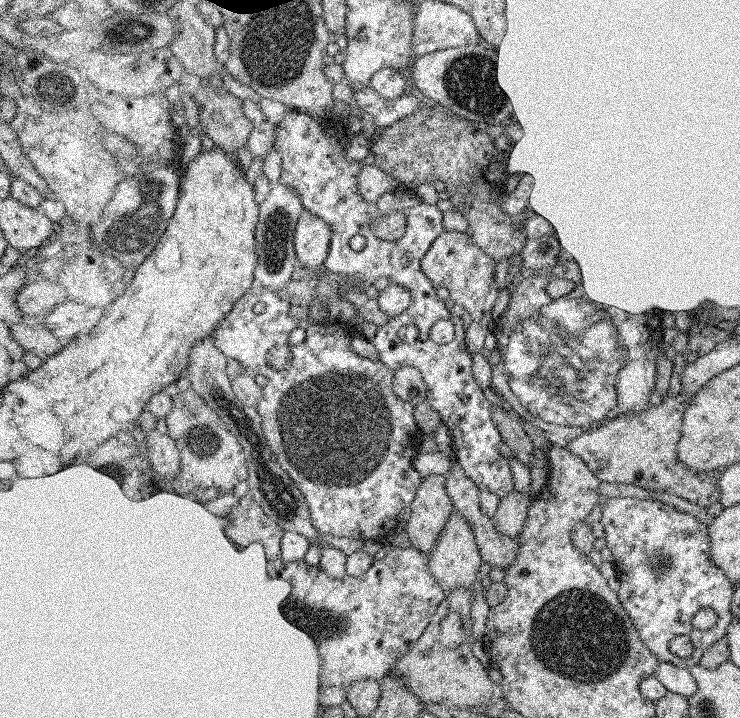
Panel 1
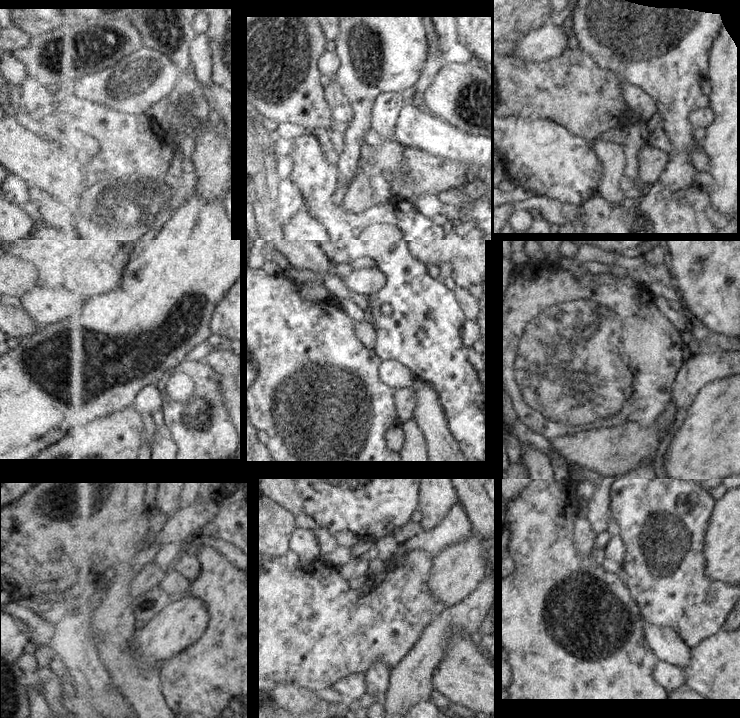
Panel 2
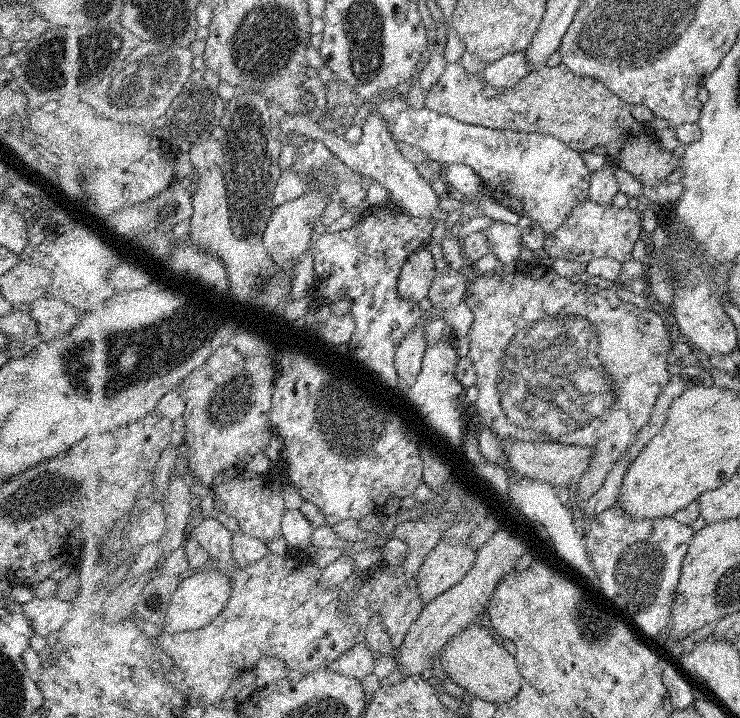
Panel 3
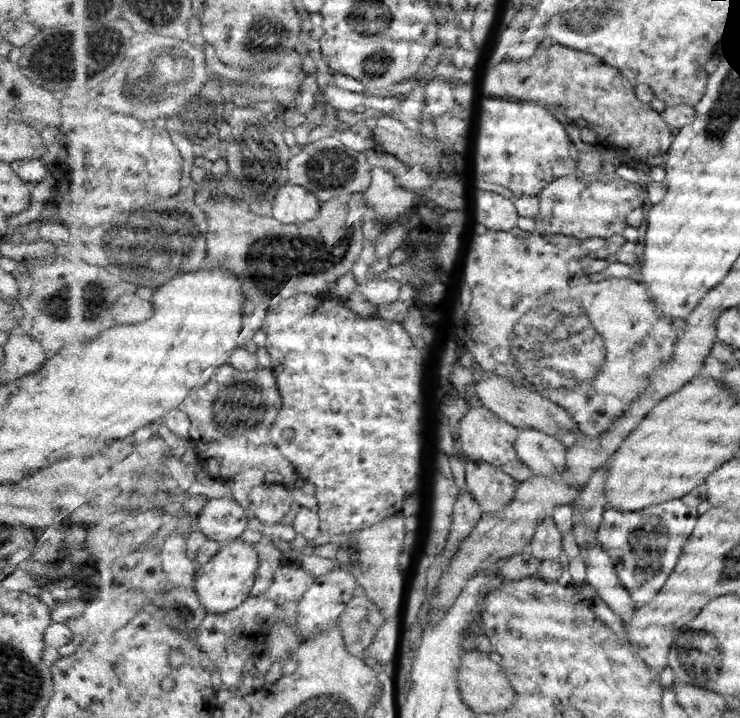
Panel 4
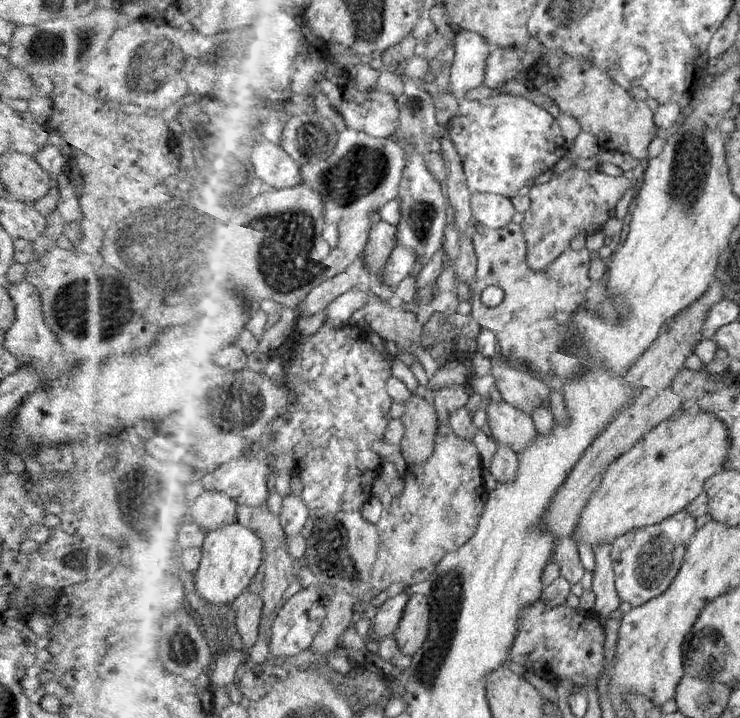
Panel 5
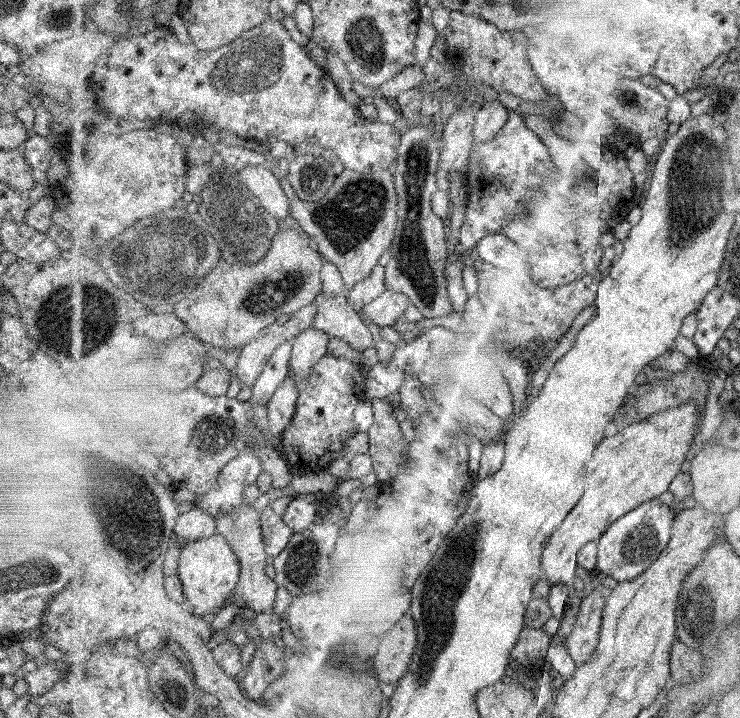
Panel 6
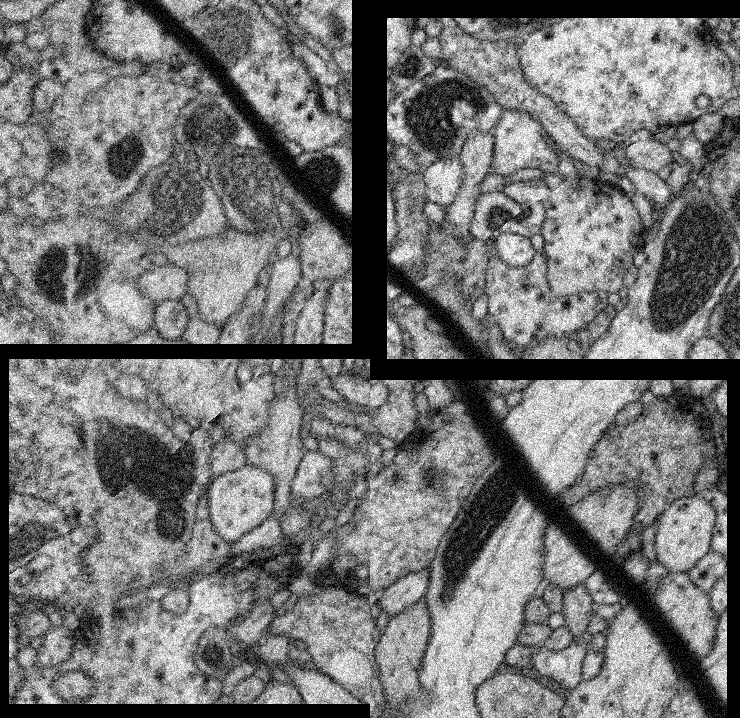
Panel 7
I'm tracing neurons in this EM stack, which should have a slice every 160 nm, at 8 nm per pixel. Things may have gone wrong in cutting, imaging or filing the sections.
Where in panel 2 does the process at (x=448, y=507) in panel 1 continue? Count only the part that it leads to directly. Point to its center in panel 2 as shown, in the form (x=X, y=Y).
(x=438, y=496)

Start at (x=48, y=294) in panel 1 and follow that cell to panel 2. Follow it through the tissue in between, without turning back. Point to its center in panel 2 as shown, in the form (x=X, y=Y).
(x=8, y=276)

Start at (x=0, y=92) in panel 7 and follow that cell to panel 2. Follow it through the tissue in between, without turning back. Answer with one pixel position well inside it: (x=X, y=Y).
(x=7, y=223)

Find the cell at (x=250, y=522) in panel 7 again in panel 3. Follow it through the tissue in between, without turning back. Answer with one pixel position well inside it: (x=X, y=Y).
(x=199, y=601)

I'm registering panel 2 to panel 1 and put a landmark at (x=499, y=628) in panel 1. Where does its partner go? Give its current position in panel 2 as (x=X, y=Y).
(x=507, y=609)

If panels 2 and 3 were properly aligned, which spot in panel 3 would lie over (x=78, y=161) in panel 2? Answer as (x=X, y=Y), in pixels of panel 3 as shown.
(x=79, y=172)

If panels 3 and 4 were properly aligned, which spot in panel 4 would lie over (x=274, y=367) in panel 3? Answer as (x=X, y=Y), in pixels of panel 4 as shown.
(x=276, y=389)

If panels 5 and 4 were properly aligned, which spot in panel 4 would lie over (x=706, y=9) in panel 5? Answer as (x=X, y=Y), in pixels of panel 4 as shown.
(x=713, y=11)

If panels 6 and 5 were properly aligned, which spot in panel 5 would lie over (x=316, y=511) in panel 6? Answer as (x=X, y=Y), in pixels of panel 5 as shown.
(x=336, y=481)

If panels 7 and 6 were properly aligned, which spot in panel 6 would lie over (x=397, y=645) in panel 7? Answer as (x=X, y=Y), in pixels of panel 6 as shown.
(x=391, y=652)

